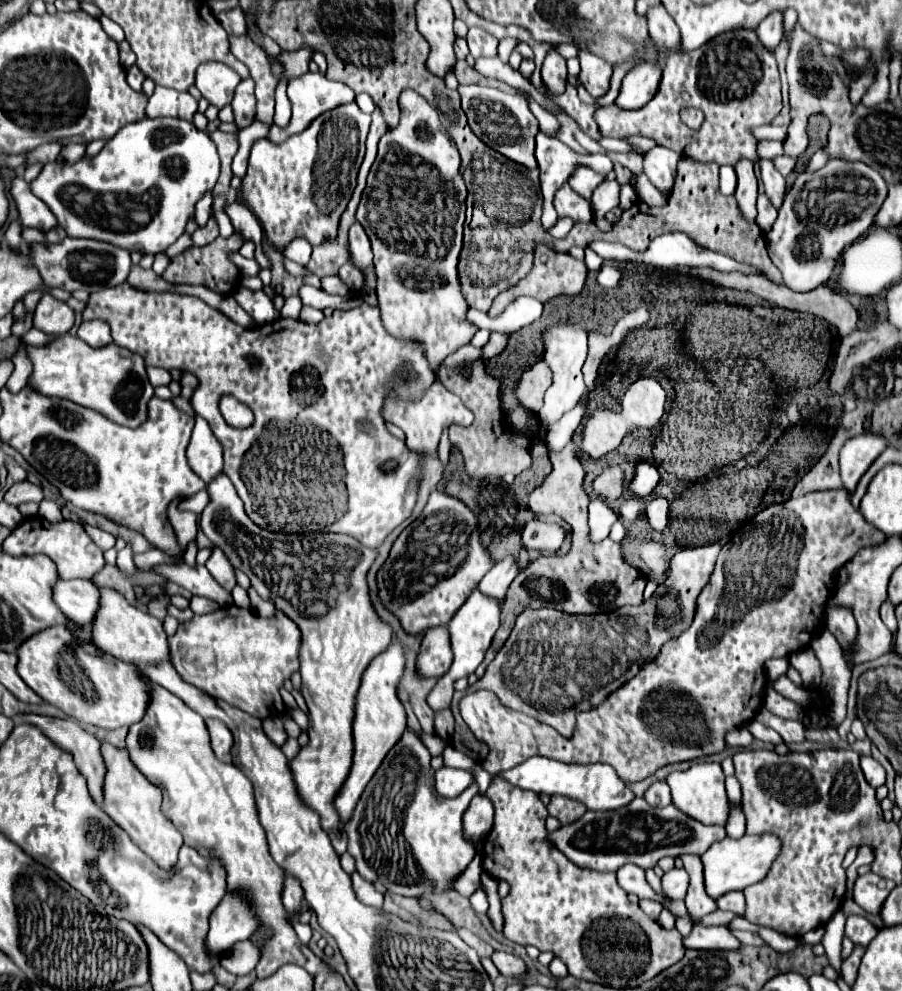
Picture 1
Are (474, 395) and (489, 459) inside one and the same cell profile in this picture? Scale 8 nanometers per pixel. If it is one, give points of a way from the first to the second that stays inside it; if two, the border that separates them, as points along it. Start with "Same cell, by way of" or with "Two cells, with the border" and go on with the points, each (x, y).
Same cell, by way of (479, 429)

